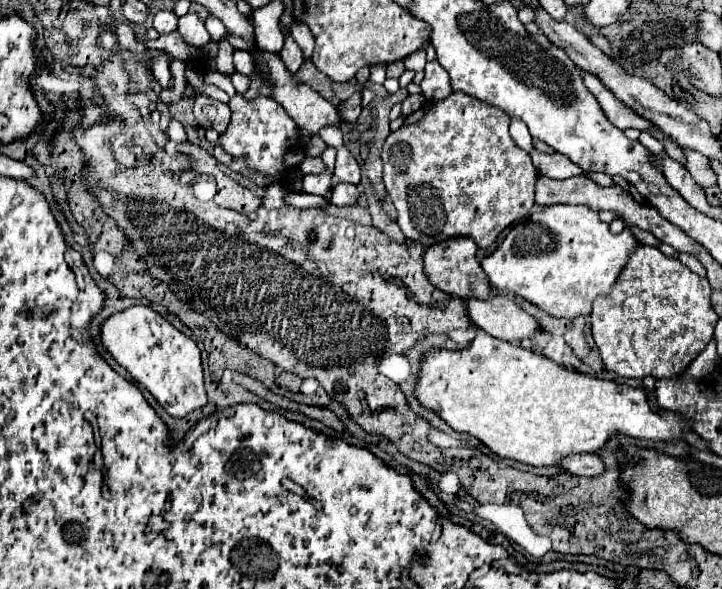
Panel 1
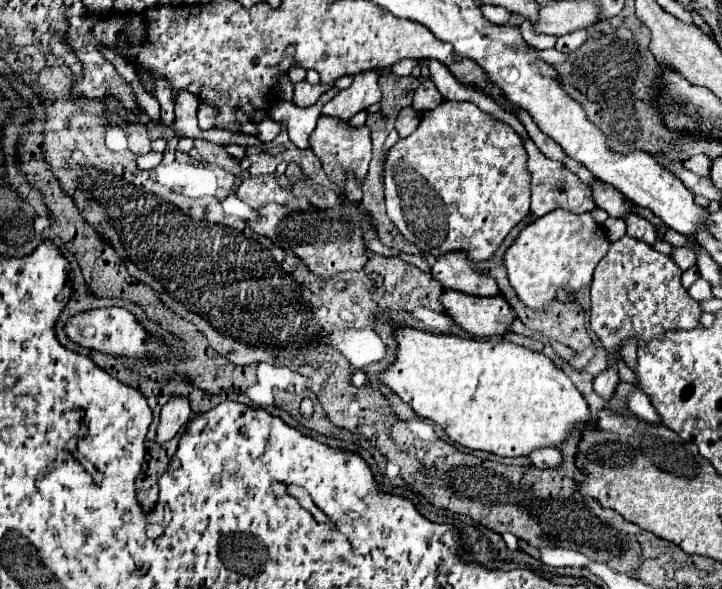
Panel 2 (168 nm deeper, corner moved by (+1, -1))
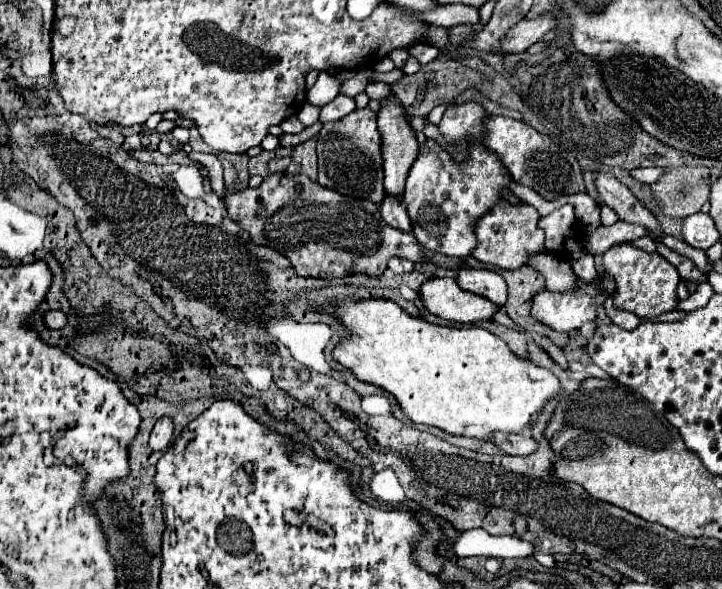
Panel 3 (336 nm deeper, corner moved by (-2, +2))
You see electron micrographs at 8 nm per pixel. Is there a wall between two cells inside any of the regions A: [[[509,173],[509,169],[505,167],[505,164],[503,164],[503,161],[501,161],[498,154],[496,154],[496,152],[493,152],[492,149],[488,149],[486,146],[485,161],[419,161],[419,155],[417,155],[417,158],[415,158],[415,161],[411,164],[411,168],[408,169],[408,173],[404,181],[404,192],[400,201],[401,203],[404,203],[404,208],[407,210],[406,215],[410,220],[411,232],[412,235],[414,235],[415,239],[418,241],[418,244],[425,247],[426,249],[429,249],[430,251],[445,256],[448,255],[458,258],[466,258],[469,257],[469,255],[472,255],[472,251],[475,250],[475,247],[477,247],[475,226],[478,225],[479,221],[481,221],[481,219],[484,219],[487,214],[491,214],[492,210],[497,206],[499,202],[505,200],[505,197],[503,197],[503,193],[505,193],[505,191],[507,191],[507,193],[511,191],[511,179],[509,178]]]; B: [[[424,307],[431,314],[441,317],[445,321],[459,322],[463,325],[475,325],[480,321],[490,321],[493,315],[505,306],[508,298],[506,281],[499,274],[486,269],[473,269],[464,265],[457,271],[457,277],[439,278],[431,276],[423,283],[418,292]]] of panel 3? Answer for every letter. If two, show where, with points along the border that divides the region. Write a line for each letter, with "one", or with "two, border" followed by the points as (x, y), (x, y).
A: one
B: two, border (455, 279), (461, 288), (481, 294), (490, 299), (499, 308)

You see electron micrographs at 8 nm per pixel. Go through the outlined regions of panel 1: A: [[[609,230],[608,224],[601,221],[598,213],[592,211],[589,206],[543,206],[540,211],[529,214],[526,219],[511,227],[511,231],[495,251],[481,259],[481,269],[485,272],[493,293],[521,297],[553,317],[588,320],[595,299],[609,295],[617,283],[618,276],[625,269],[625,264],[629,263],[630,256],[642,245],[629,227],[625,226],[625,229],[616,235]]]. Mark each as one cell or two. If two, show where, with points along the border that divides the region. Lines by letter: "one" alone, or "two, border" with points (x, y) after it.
A: one

